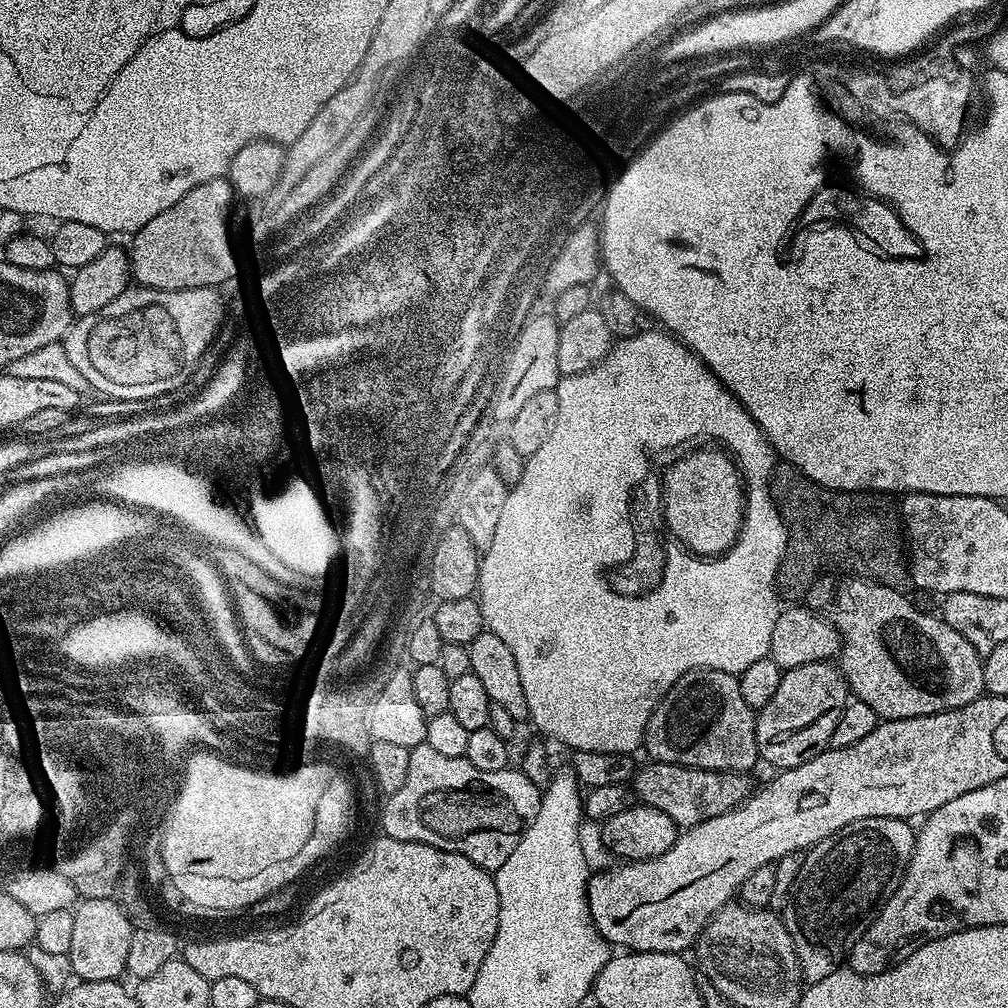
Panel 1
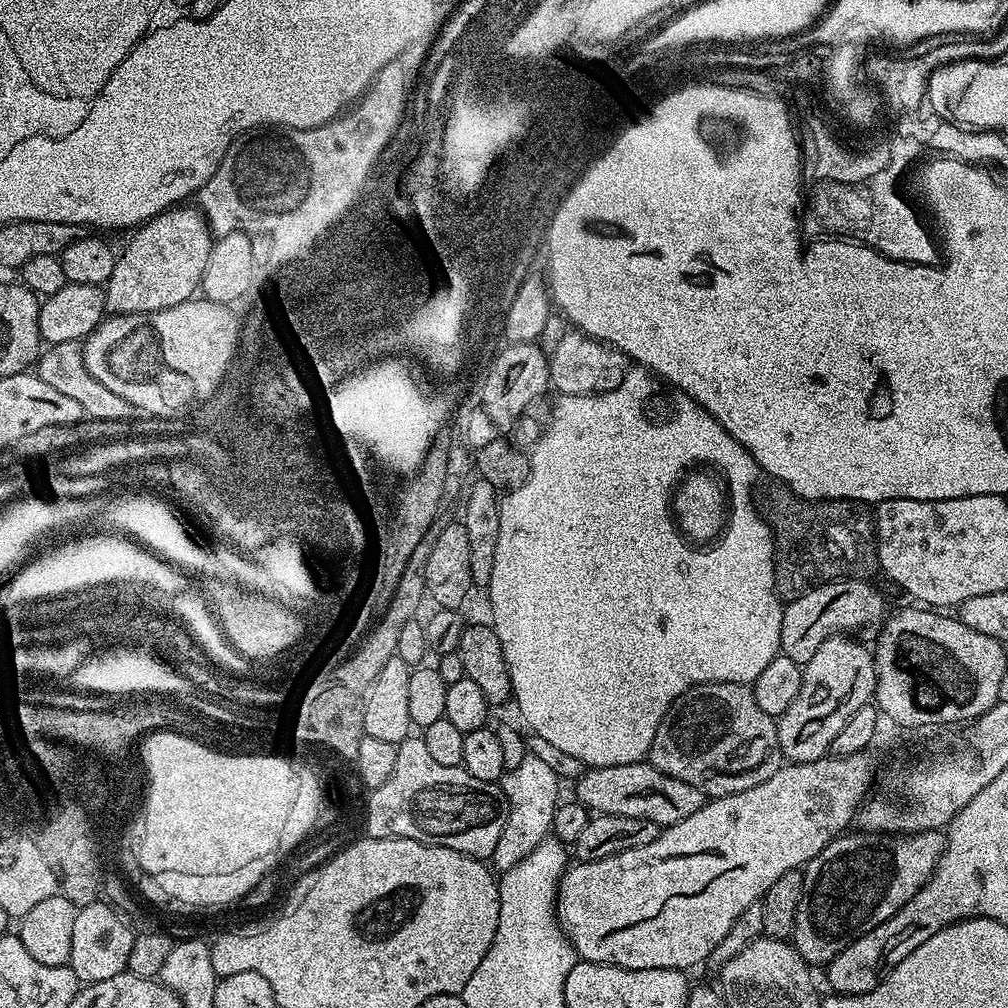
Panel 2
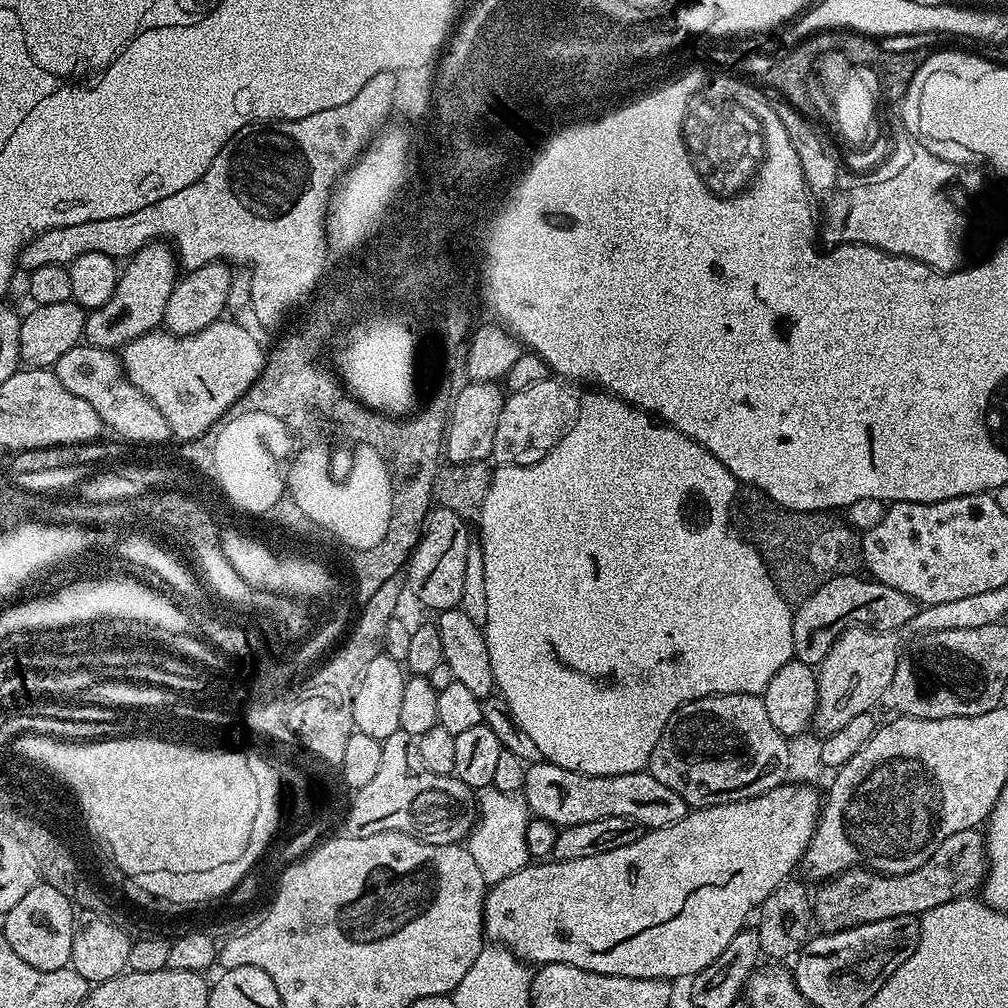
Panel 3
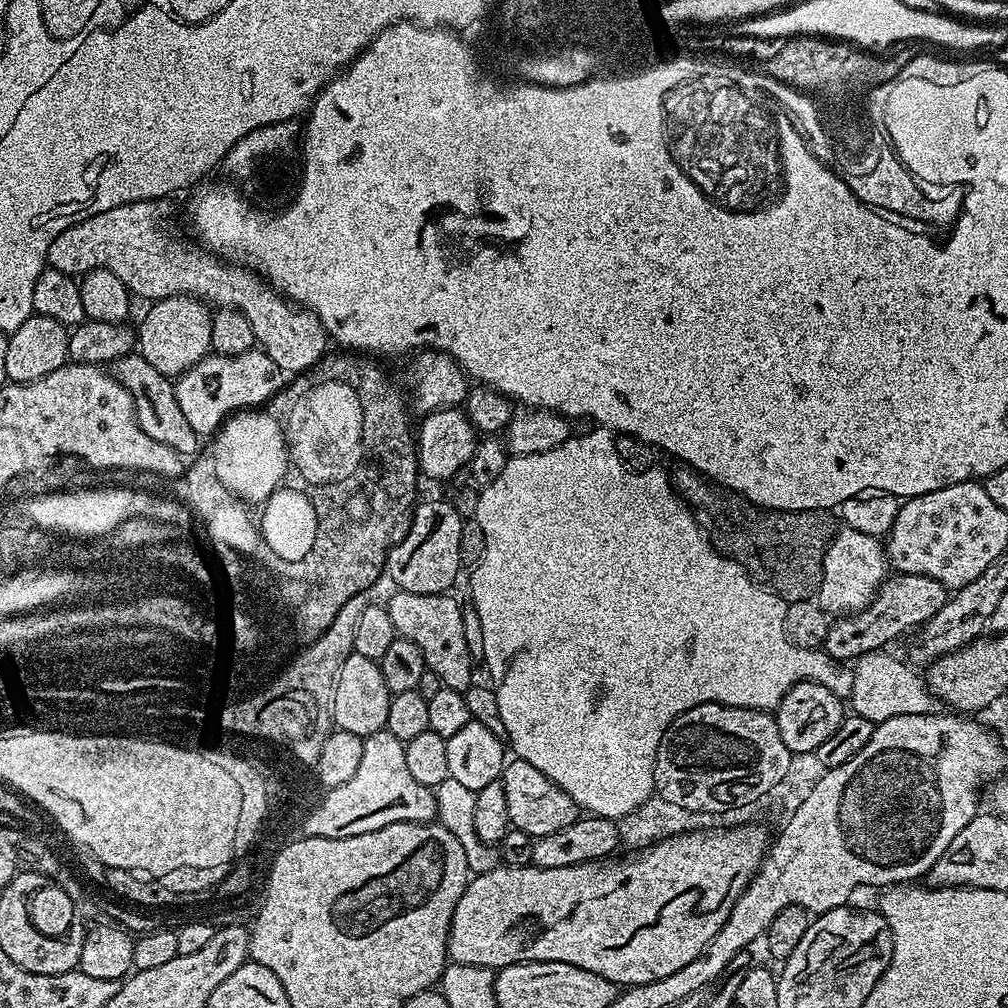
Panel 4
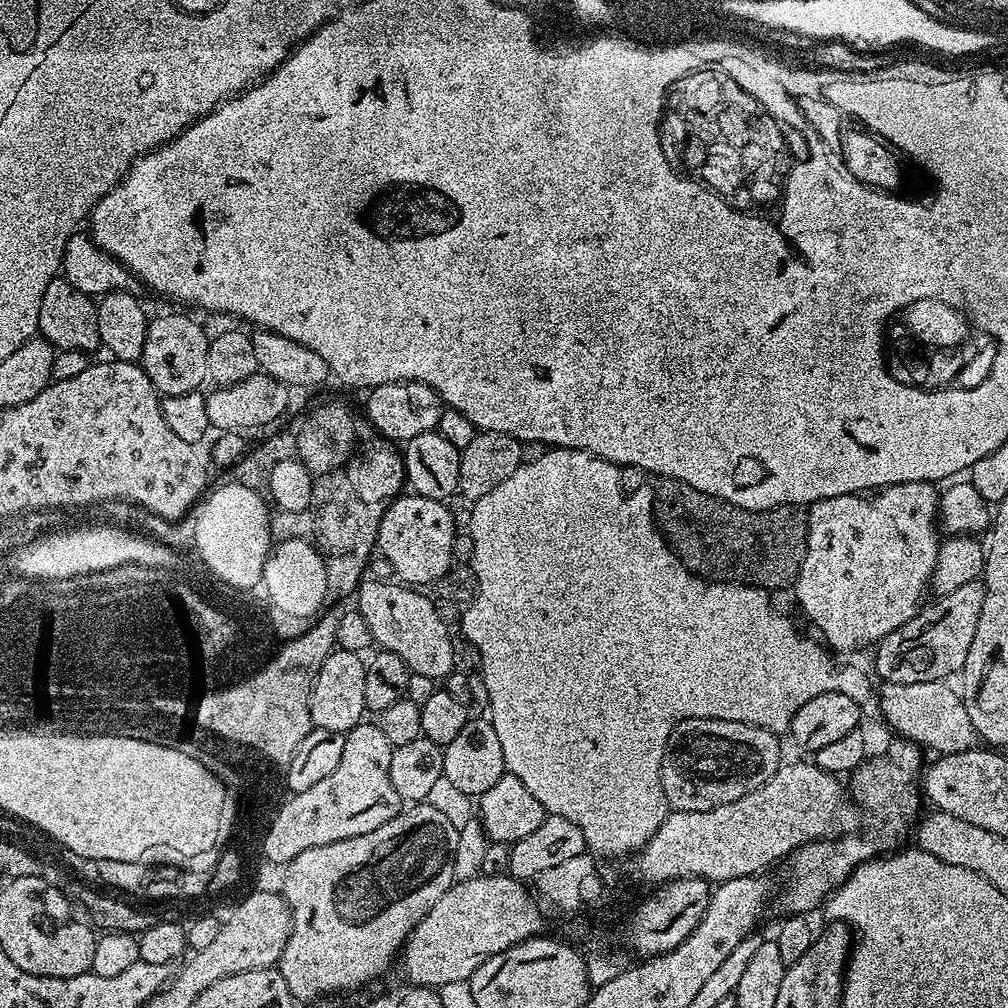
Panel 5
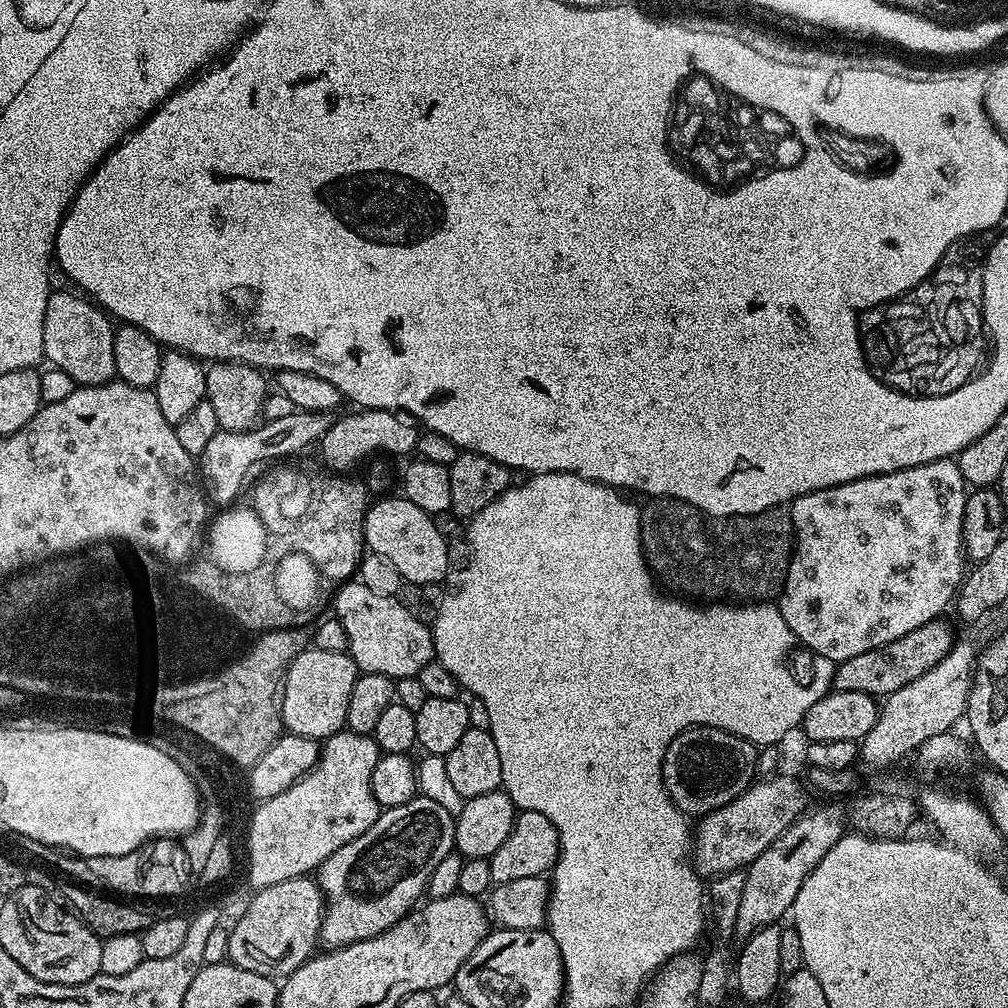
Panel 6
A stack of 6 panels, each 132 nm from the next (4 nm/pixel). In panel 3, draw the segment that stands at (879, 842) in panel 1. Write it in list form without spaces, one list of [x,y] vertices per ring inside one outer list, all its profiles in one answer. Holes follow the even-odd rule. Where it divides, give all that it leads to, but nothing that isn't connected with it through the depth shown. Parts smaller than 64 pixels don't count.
[[[967,828],[958,834],[950,834],[934,850],[932,857],[918,870],[910,870],[897,876],[887,876],[885,872],[873,872],[871,868],[848,868],[839,876],[831,877],[815,889],[812,896],[812,915],[817,925],[821,924],[825,933],[841,932],[844,928],[853,928],[859,924],[869,924],[875,920],[885,920],[895,916],[915,916],[934,910],[934,906],[942,906],[957,898],[967,897],[981,887],[982,873],[986,868],[986,840],[975,828]]]

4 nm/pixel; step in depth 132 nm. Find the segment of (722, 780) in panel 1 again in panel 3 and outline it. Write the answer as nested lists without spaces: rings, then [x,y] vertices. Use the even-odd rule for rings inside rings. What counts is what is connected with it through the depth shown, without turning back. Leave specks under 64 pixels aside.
[[[529,763],[524,770],[522,799],[529,813],[560,828],[569,828],[597,818],[621,816],[637,820],[645,829],[661,828],[678,822],[689,812],[685,800],[670,786],[662,786],[651,772],[627,772],[617,776],[589,776],[586,772],[571,772],[557,764]]]

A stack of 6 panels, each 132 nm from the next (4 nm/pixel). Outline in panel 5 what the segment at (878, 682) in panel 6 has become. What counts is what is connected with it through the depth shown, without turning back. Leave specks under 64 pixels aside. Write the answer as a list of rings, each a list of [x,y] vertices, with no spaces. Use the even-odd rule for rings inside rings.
[[[980,580],[966,582],[958,590],[933,599],[933,604],[921,607],[910,622],[898,626],[875,645],[876,672],[883,683],[934,683],[947,681],[963,669],[966,654],[970,654],[970,642],[978,626],[978,614],[982,614],[984,586]]]

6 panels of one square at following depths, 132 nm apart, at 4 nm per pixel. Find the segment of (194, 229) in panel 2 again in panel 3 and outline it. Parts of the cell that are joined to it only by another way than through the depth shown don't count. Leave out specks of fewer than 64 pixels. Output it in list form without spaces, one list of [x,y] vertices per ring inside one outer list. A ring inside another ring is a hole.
[[[153,242],[139,248],[125,264],[128,265],[123,265],[110,302],[91,309],[84,321],[83,339],[96,348],[120,350],[139,336],[157,331],[163,325],[164,311],[177,286],[178,257],[167,243]]]

